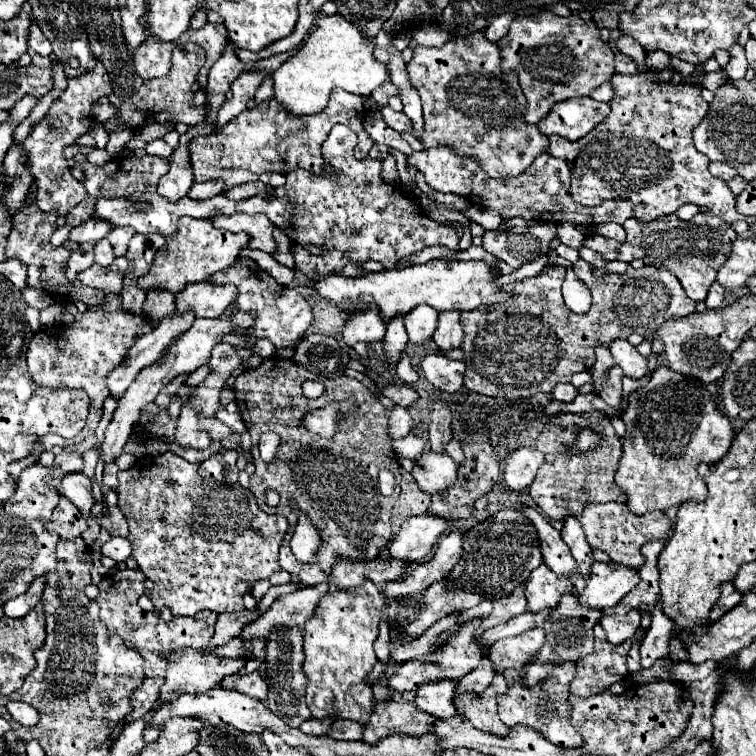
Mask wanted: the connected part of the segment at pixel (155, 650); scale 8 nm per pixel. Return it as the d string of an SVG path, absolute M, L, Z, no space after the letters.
M118 570L110 576L106 576L98 588L100 594L96 596L96 604L100 606L100 620L106 624L110 634L118 634L128 648L134 648L142 652L142 656L148 660L148 676L164 676L166 674L166 660L170 652L180 648L196 648L204 650L208 642L214 636L214 624L218 614L212 610L202 610L194 616L172 618L172 622L164 622L156 612L144 612L136 600L144 594L144 572L138 570Z

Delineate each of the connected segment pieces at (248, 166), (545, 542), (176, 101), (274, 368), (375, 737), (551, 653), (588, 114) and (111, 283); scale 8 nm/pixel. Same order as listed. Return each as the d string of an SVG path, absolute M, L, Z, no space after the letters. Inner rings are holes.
M336 88L332 92L332 98L328 102L328 108L324 108L324 112L318 112L316 116L300 116L300 120L296 120L296 116L288 116L288 112L284 112L284 108L276 104L276 100L268 100L262 106L244 110L240 116L232 118L224 128L218 130L218 134L198 136L190 140L188 152L190 152L194 182L220 178L224 180L224 190L230 190L236 184L258 180L260 174L264 172L288 174L298 168L316 174L328 172L330 168L328 164L324 164L320 148L334 124L344 124L356 132L358 146L354 148L354 156L356 160L364 160L374 142L366 134L362 118L364 118L362 96L348 94L342 88Z
M520 506L518 508L524 518L528 518L532 522L532 526L536 528L538 540L540 540L540 550L544 556L544 562L556 572L556 574L566 574L570 576L570 580L574 582L576 588L584 588L584 578L578 574L576 562L572 560L570 548L566 546L566 542L560 538L560 532L554 530L548 520L532 506Z
M180 44L172 52L172 68L166 76L154 78L142 84L142 88L130 96L130 98L120 98L116 94L108 96L110 104L116 108L116 116L108 122L104 122L104 128L108 134L124 128L124 130L140 130L148 124L188 124L188 126L198 126L204 122L206 114L202 114L202 108L192 108L192 76L198 76L198 70L204 66L206 54L200 46L196 44Z
M274 356L264 360L256 370L250 372L242 372L236 382L234 382L234 398L238 402L238 410L246 422L248 432L252 434L252 456L256 462L256 470L254 476L250 476L250 490L254 492L254 496L258 498L258 506L266 512L266 514L282 514L288 518L290 528L282 540L280 546L280 556L278 556L278 564L282 570L296 574L304 586L314 586L320 584L322 580L328 580L328 576L332 574L332 562L338 558L346 558L352 562L370 562L374 558L380 556L380 552L388 546L388 542L392 540L392 530L390 530L390 512L392 512L392 504L400 492L400 464L398 464L398 456L392 450L392 442L394 438L388 434L388 410L378 402L378 398L358 380L348 378L348 376L338 376L338 378L322 378L326 392L316 398L316 400L308 400L302 396L302 382L304 380L312 380L314 376L306 370L300 368L298 364L294 364L292 360L286 360L282 356ZM330 402L338 402L338 404L346 404L346 402L354 402L356 404L356 420L352 422L352 432L348 432L348 436L336 436L336 440L316 440L314 436L308 436L308 432L304 432L300 428L300 416L312 408L322 408L324 404ZM264 432L276 432L282 440L278 456L274 462L264 462L258 454L258 438ZM380 470L390 470L396 476L396 490L392 496L382 496L378 490L378 474ZM274 488L280 494L280 502L278 506L268 506L266 504L266 490ZM290 504L298 504L302 508L302 512L312 520L312 524L316 524L316 528L320 530L320 534L324 536L324 546L320 548L320 556L316 564L300 564L290 550L290 536L296 528L296 514L292 512L292 508L288 508Z
M386 700L376 704L376 710L364 726L364 742L376 744L380 738L390 734L422 736L432 730L434 716L416 708L414 702Z
M578 592L564 594L558 602L558 608L552 612L552 616L544 624L546 642L540 648L540 652L536 654L534 664L528 666L528 670L526 670L526 684L536 684L536 682L544 680L544 676L548 676L552 664L560 664L564 660L578 660L578 658L588 656L594 648L592 628L600 620L600 616L602 616L602 612L584 612L584 608L580 608Z
M590 96L572 98L566 102L558 102L552 112L538 124L538 128L546 136L558 134L566 140L580 140L590 130L594 130L608 114L610 106L606 102L592 100Z
M122 256L122 258L116 258L110 266L100 266L100 264L92 264L90 268L82 270L78 274L78 280L90 288L98 288L102 292L114 292L114 294L120 294L120 288L122 288L122 276L128 268L128 260Z

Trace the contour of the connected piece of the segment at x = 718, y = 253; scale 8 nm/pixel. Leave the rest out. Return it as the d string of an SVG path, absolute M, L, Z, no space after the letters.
M698 212L688 222L680 220L676 214L660 216L646 224L638 222L636 218L630 218L624 222L624 228L626 228L626 244L618 244L616 240L604 236L590 236L584 244L594 252L598 252L600 256L604 256L606 260L630 263L634 259L642 259L650 266L672 272L684 286L686 296L696 302L706 298L710 284L716 280L718 268L728 260L732 244L738 238L728 222L720 220L710 212Z

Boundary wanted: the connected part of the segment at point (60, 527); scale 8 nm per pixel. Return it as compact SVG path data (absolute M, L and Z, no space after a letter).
M60 496L60 502L52 514L52 520L45 520L43 523L47 530L54 530L60 538L66 538L66 540L80 536L88 528L82 512L64 496Z

